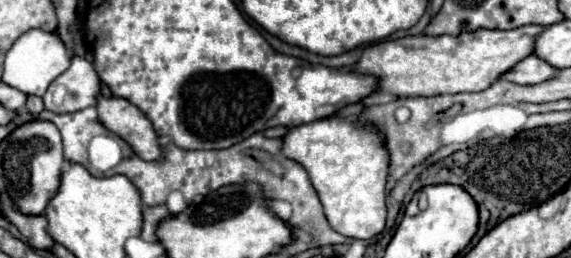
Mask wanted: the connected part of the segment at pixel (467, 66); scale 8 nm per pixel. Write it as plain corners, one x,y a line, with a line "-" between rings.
526,25
512,31
478,29
458,37
402,37
364,47
354,71
358,75
374,75
378,79
376,91
396,97
430,97
444,93
482,91
490,87
510,65
528,57
534,49
534,37
542,33
540,25

